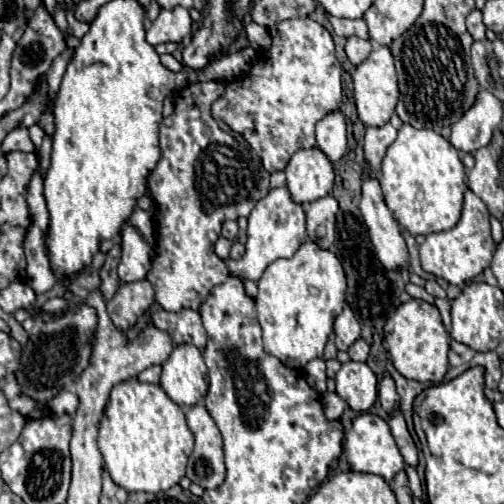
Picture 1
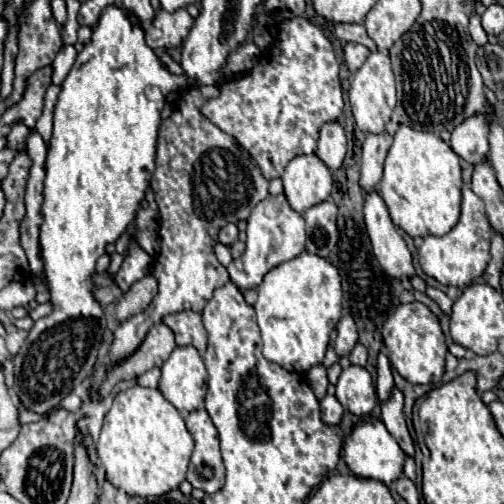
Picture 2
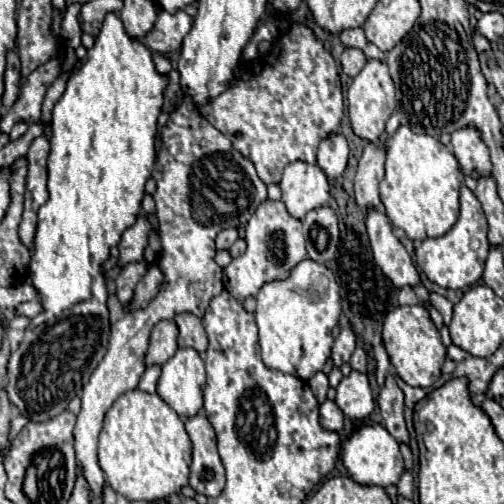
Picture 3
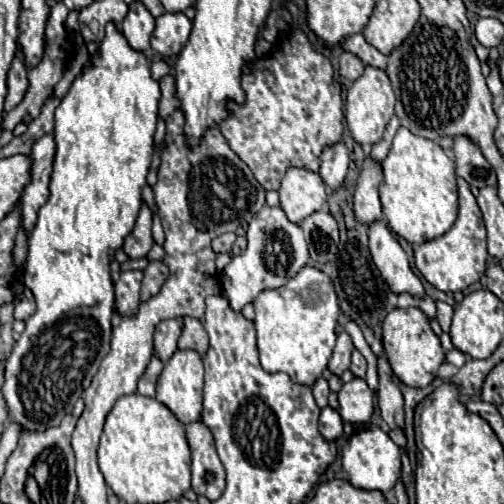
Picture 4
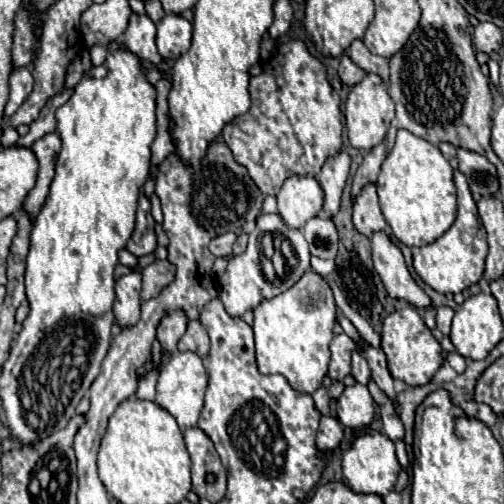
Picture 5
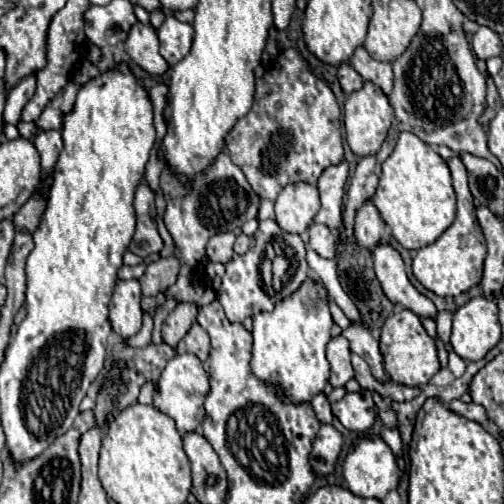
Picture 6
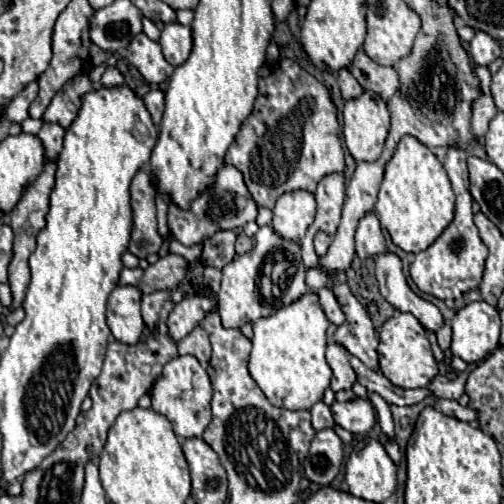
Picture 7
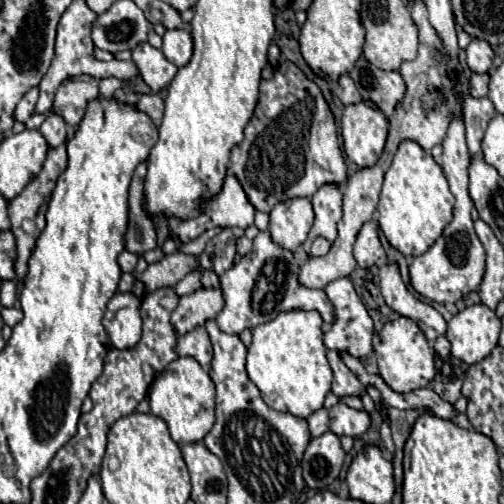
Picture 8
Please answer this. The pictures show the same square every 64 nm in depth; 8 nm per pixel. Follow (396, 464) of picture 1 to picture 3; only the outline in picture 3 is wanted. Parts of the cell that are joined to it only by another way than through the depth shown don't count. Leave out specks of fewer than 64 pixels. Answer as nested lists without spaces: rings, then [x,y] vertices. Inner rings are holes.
[[[366,422],[352,432],[352,436],[342,444],[342,462],[358,484],[376,484],[382,488],[396,484],[404,472],[404,460],[398,442],[378,422]]]

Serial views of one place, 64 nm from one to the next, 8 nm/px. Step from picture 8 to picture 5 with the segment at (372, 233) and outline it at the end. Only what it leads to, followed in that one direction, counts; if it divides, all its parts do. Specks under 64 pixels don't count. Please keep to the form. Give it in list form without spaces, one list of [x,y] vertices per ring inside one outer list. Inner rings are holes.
[[[376,182],[366,184],[354,198],[354,226],[368,238],[376,230],[386,230],[386,220],[382,216],[376,196]]]

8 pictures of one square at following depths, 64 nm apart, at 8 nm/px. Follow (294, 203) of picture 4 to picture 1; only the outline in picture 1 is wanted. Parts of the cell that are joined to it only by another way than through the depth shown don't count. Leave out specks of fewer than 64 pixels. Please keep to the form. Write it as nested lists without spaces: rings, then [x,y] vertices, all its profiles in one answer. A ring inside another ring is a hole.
[[[320,148],[298,150],[286,166],[286,184],[298,204],[330,194],[334,184],[332,162]]]

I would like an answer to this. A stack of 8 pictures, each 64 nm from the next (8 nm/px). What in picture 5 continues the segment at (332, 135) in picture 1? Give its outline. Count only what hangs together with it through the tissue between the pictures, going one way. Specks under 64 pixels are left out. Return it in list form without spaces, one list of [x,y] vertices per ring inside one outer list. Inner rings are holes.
[[[342,150],[324,162],[320,174],[316,176],[316,180],[324,188],[324,214],[322,216],[332,218],[338,212],[342,188],[348,178],[348,168],[350,168],[350,156],[348,152]]]

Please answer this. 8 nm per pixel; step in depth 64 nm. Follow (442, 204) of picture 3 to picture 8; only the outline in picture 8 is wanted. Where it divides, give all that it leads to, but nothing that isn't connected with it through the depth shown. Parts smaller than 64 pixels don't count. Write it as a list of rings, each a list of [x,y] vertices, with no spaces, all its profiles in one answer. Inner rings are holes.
[[[404,140],[394,154],[394,160],[384,176],[376,220],[388,242],[404,256],[424,254],[444,232],[452,220],[454,196],[442,168],[434,162],[430,152],[412,140]]]

